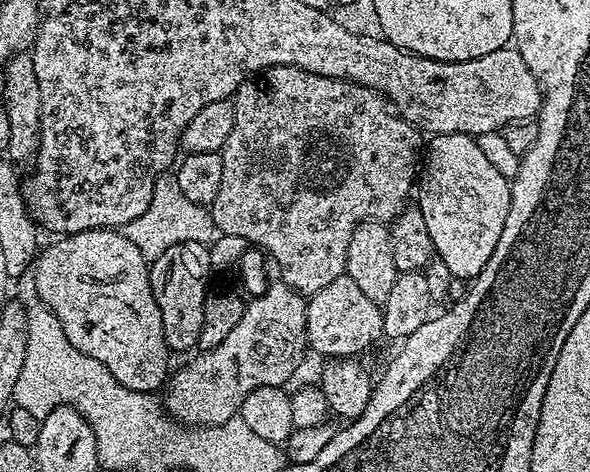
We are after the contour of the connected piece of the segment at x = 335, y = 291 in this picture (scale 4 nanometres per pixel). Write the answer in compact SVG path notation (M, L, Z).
M347 275L340 276L331 286L312 293L307 300L308 347L324 358L357 358L377 339L381 340L384 330L382 305L371 302L355 282Z

